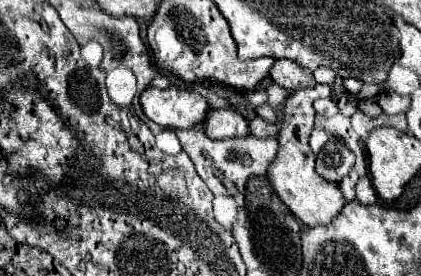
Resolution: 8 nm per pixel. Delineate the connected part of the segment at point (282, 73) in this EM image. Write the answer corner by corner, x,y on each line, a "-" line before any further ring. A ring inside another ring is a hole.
276,60
272,72
270,72
270,78
286,88
288,92
294,92
294,90
302,90
302,88
310,88
316,84
314,80
314,74
312,70
306,70
306,68
300,68
296,62
292,60

